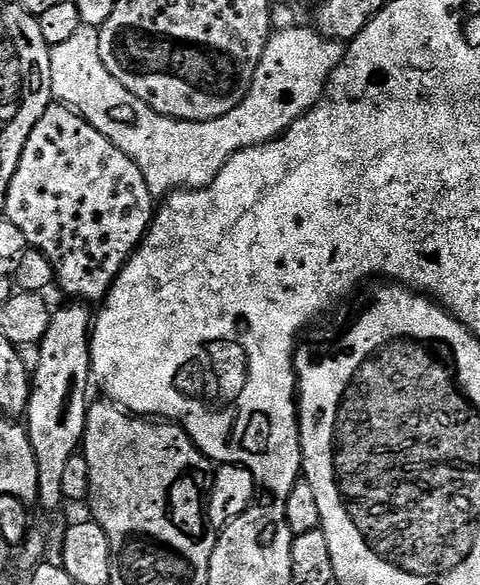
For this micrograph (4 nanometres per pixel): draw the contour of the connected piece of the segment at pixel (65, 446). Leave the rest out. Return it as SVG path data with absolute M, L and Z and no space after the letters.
M73 300L70 306L61 306L52 311L47 332L41 337L36 349L37 366L32 371L33 391L29 401L27 429L31 448L35 448L35 464L39 464L40 509L57 510L63 506L63 475L67 460L71 460L82 449L85 440L87 412L91 405L89 382L91 383L91 356L89 340L95 314L88 305Z

